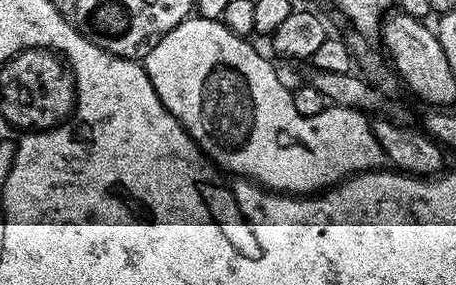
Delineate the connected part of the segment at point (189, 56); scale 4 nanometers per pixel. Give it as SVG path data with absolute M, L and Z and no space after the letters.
M188 17L185 21L181 21L181 25L177 25L177 29L165 33L165 37L155 40L153 49L147 54L145 66L149 81L153 81L153 89L157 89L157 97L161 97L165 109L169 109L169 113L173 113L173 117L177 117L177 121L181 121L187 135L193 137L195 144L207 154L208 159L222 170L233 175L242 175L252 183L266 187L268 191L307 197L312 193L322 193L334 188L343 180L351 178L352 175L362 175L364 171L378 171L384 166L383 150L371 128L371 119L364 112L357 111L353 107L328 105L324 111L317 113L317 117L301 117L301 113L297 113L297 105L293 105L292 88L290 86L287 88L279 80L274 65L265 56L259 55L258 49L251 44L251 41L233 33L220 20Z

